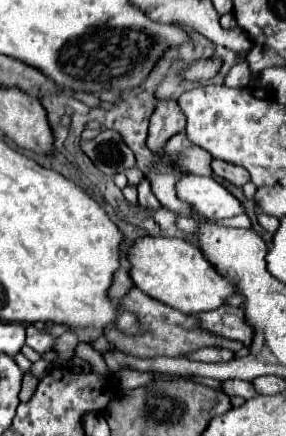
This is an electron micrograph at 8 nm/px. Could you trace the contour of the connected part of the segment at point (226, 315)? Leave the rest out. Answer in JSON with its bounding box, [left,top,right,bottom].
[199,304,255,348]

